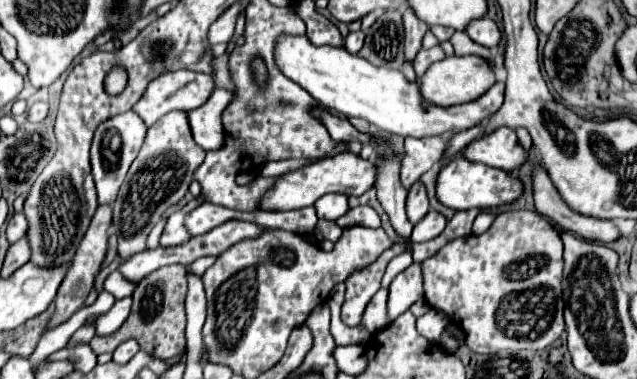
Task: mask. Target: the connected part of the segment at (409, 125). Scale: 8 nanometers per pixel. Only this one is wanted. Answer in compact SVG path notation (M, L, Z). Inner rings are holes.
M280 36L276 48L276 62L280 64L284 76L308 90L324 108L336 110L346 118L364 118L378 132L390 132L394 136L440 136L444 132L462 132L484 124L492 114L496 114L504 102L504 82L496 82L480 98L438 108L428 104L424 108L424 96L420 92L420 82L408 82L400 70L378 68L368 60L346 52L344 48L332 46L312 46L306 36Z

